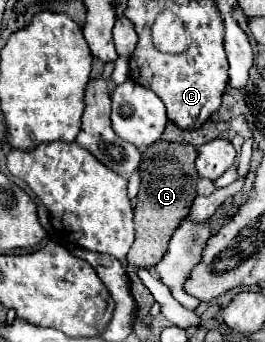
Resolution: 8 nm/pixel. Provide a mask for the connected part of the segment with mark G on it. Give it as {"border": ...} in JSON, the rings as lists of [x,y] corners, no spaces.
{"border":[[[157,141],[143,153],[141,161],[141,189],[137,193],[135,201],[135,243],[127,253],[127,267],[129,267],[129,279],[131,279],[131,293],[139,307],[139,317],[145,319],[151,305],[153,295],[149,289],[137,279],[135,267],[151,269],[165,253],[167,243],[175,231],[175,227],[181,223],[181,219],[189,213],[189,207],[193,199],[197,197],[197,181],[199,175],[195,171],[195,157],[197,147],[189,143],[167,143]]]}

